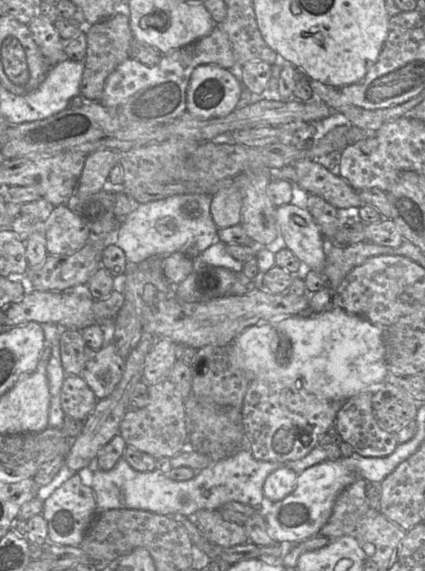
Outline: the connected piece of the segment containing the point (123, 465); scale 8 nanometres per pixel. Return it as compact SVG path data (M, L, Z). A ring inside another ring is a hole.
M319 444L300 459L275 462L255 459L246 447L228 458L213 462L207 468L198 471L190 480L174 481L158 469L150 472L136 471L124 458L120 458L111 470L98 469L94 473L91 488L95 494L98 512L110 509L137 509L166 516L180 514L189 517L202 509L218 510L223 504L231 501L257 507L263 501L263 485L272 471L288 467L299 474L326 460L326 451Z

